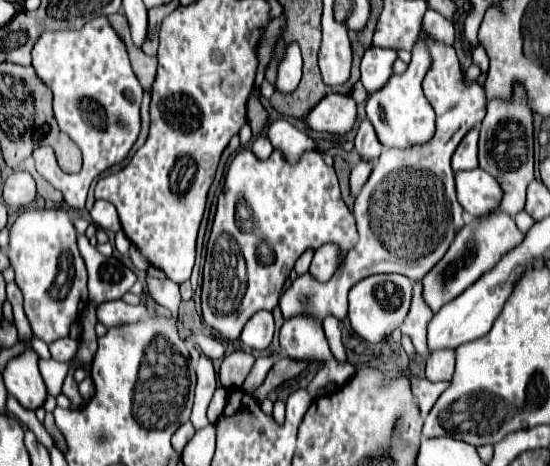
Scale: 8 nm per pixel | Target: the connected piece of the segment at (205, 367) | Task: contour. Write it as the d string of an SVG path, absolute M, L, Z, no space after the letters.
M202 355L196 366L197 383L195 387L194 409L192 409L192 423L196 429L204 429L208 425L206 409L216 390L216 372L212 361Z

